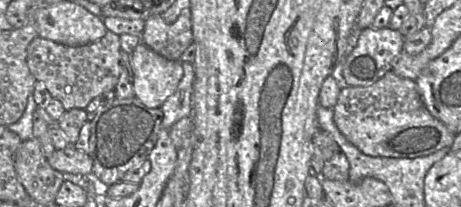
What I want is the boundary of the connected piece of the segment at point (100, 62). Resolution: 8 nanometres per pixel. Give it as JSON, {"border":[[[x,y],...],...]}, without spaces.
{"border":[[[107,31],[98,41],[84,46],[67,46],[36,37],[27,48],[26,62],[36,81],[46,85],[51,97],[59,100],[65,111],[85,109],[99,95],[113,91],[120,73],[120,36]]]}

